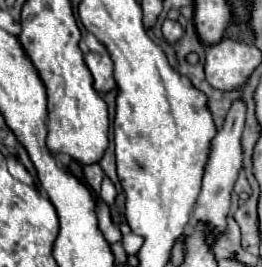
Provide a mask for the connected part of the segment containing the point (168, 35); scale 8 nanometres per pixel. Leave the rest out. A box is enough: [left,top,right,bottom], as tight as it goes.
[161,20,183,42]

